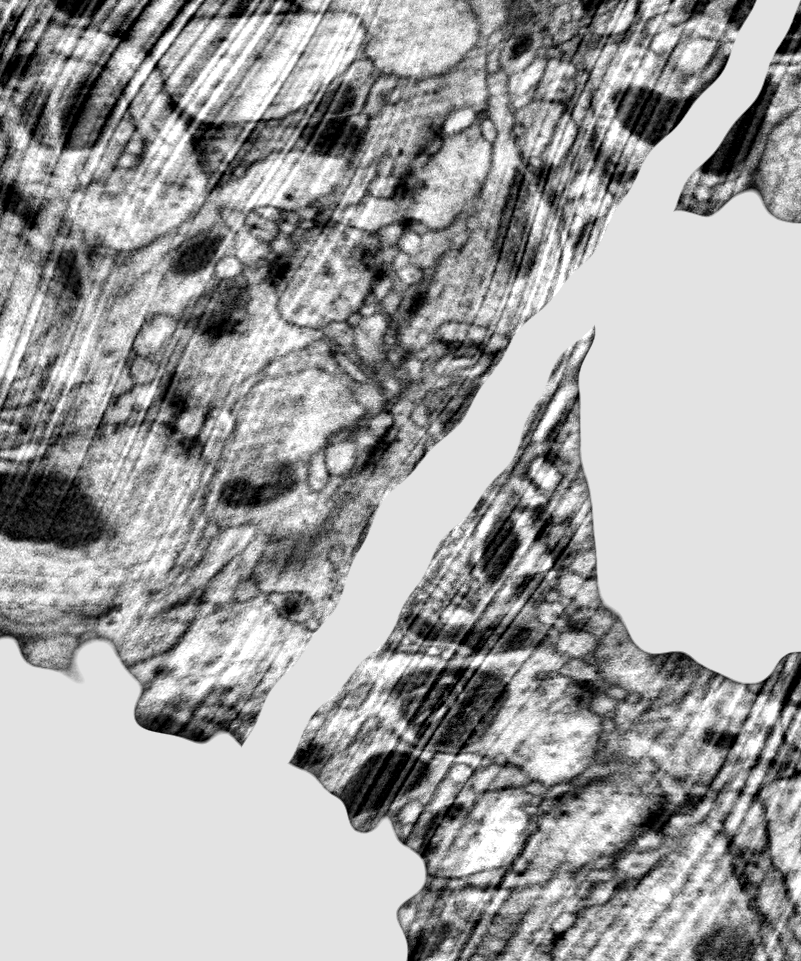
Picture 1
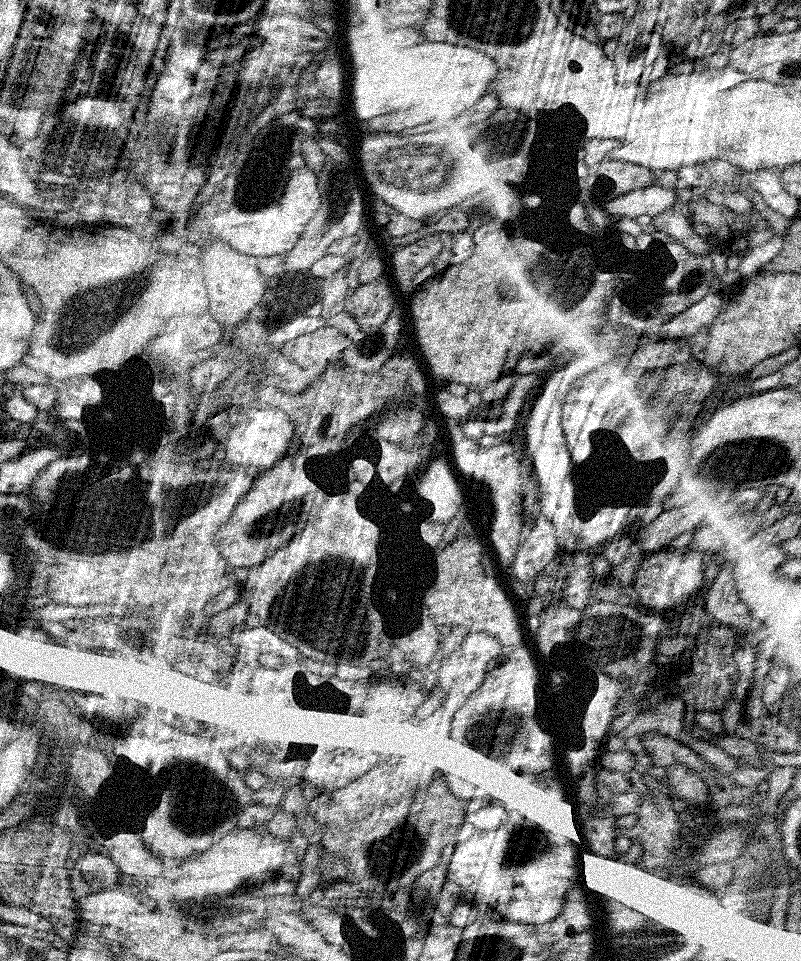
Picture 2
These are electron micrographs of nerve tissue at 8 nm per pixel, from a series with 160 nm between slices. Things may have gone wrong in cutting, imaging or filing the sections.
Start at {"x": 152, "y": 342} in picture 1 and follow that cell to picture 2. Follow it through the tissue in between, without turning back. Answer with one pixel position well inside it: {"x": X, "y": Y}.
{"x": 234, "y": 288}

